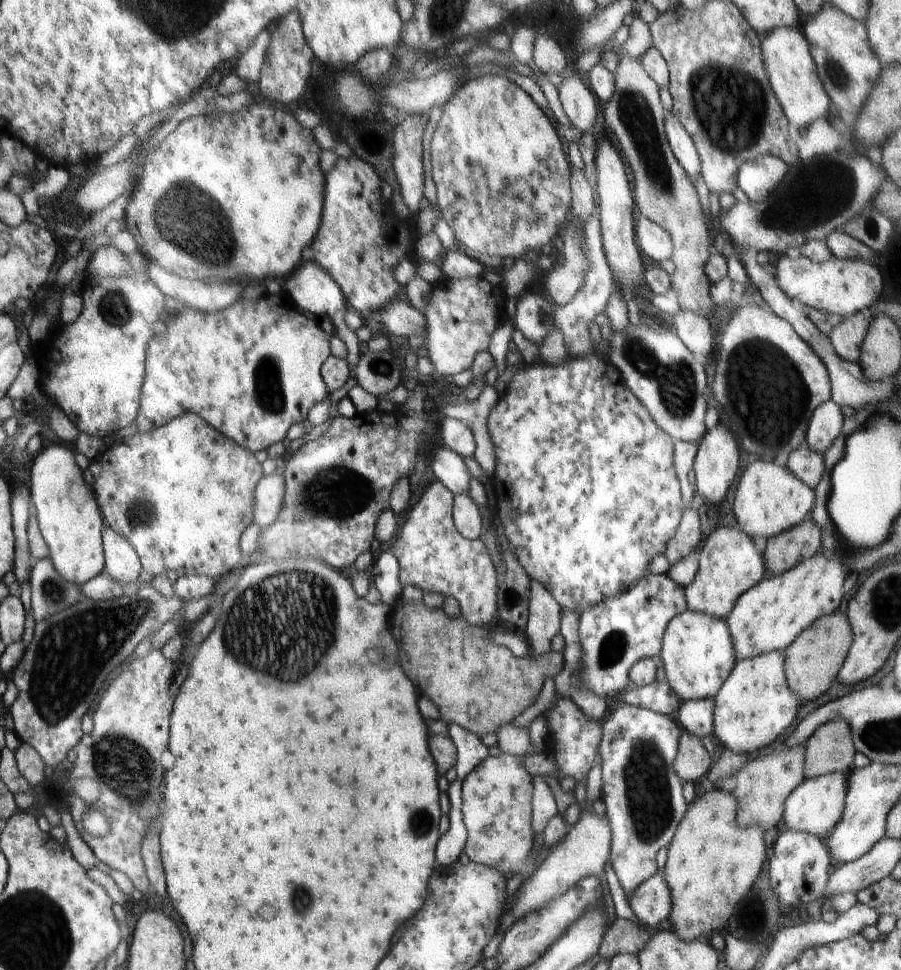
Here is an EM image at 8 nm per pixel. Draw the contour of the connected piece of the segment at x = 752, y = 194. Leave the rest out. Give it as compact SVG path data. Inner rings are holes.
M759 156L741 164L736 184L752 202L765 201L780 184L789 166L775 156Z

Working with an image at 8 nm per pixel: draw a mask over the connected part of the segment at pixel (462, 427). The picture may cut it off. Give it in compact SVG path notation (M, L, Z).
M444 417L438 424L439 442L461 457L473 456L475 440L468 427L457 419Z

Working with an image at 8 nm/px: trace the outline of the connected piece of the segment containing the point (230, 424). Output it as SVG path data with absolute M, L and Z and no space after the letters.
M260 298L260 300L238 300L236 304L232 304L226 310L220 310L216 314L202 314L202 312L194 312L186 307L180 314L176 314L168 326L166 332L162 332L160 336L156 336L156 340L152 340L152 348L148 348L148 362L146 362L146 375L144 376L144 408L142 408L142 388L140 398L140 420L135 420L138 433L145 433L165 424L168 424L172 419L176 419L186 412L194 412L198 416L202 416L204 420L217 433L222 433L224 436L233 440L237 445L247 448L253 453L258 450L267 450L276 444L276 442L285 441L289 427L292 425L303 423L309 410L320 400L328 397L328 389L324 384L321 375L321 366L323 362L331 355L329 340L334 336L334 326L332 318L328 315L317 315L311 312L305 312L296 305L272 304L270 298Z

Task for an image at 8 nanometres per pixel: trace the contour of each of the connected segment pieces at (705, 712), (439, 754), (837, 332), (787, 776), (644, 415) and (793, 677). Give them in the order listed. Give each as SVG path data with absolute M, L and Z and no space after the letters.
M698 699L680 704L678 720L683 726L682 730L700 738L712 735L714 705L713 699Z
M436 720L428 724L428 744L430 744L428 746L430 754L434 756L438 774L440 777L444 776L456 764L456 747L444 720Z
M862 312L844 317L832 330L829 339L839 357L857 363L864 337L868 332L869 321Z
M796 745L779 753L762 756L736 773L736 787L731 795L738 803L737 824L743 829L758 825L763 831L776 827L783 818L785 800L790 793L805 779L805 745Z
M592 353L585 357L569 356L564 364L550 366L542 361L525 363L518 369L509 383L509 388L501 394L498 402L489 410L487 431L493 446L495 469L489 479L492 498L497 501L501 527L509 542L518 564L524 569L532 581L539 582L548 590L560 608L574 610L582 614L585 610L595 607L612 596L620 596L630 586L636 586L638 580L648 574L648 566L656 556L664 555L667 542L676 532L685 508L682 505L680 483L674 469L674 444L670 435L656 426L652 415L646 410L636 395L624 384L622 373L608 360Z
M842 608L842 614L836 612L816 620L786 648L785 676L796 696L820 696L832 686L832 680L842 668L852 642L852 631L844 612L846 610Z

